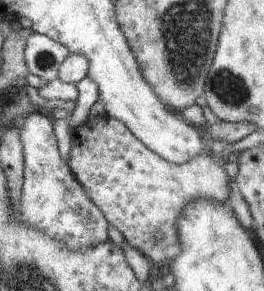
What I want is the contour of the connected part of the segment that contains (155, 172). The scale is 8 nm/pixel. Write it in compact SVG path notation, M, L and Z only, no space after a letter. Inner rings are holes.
M109 115L98 116L93 124L83 124L71 137L69 158L65 161L73 176L82 182L83 188L91 197L91 202L107 215L111 226L115 226L129 246L133 246L151 262L169 264L182 253L182 236L178 230L179 220L187 205L195 201L215 201L225 203L228 200L229 181L223 158L201 153L197 157L175 164L155 154L129 130L126 123ZM155 234L161 234L156 238Z

